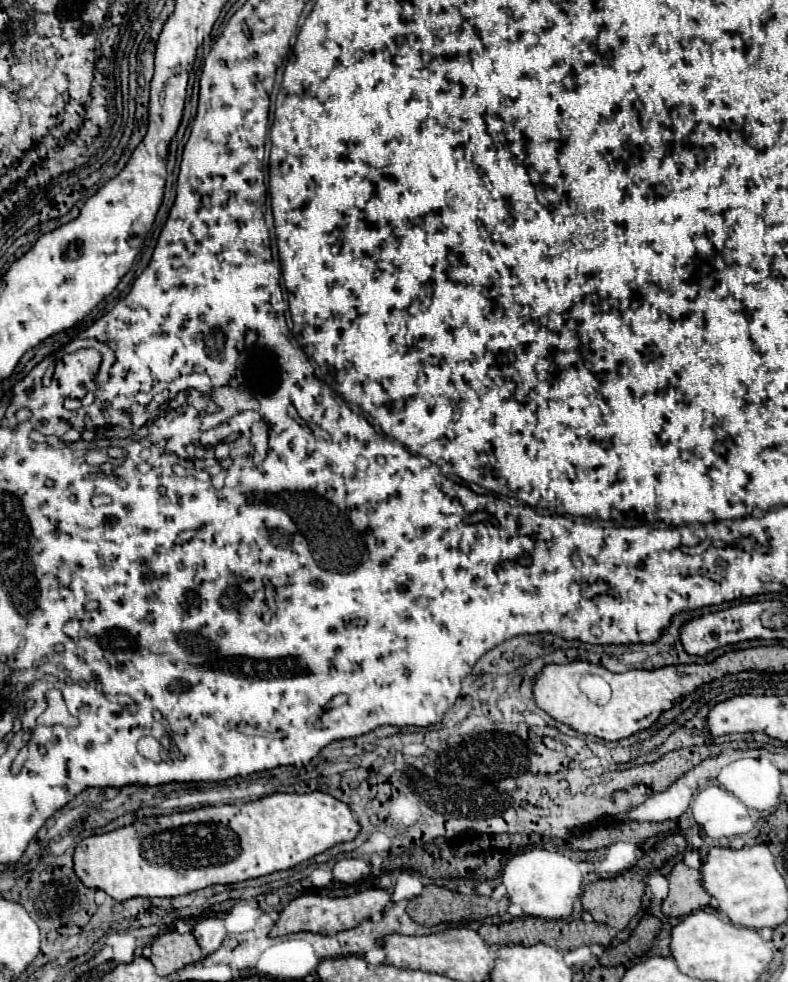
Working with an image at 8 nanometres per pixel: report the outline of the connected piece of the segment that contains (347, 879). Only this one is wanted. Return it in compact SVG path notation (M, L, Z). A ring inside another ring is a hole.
M340 859L340 861L336 861L332 873L334 873L334 879L338 879L342 883L354 883L354 881L370 875L370 863L366 863L362 859Z

